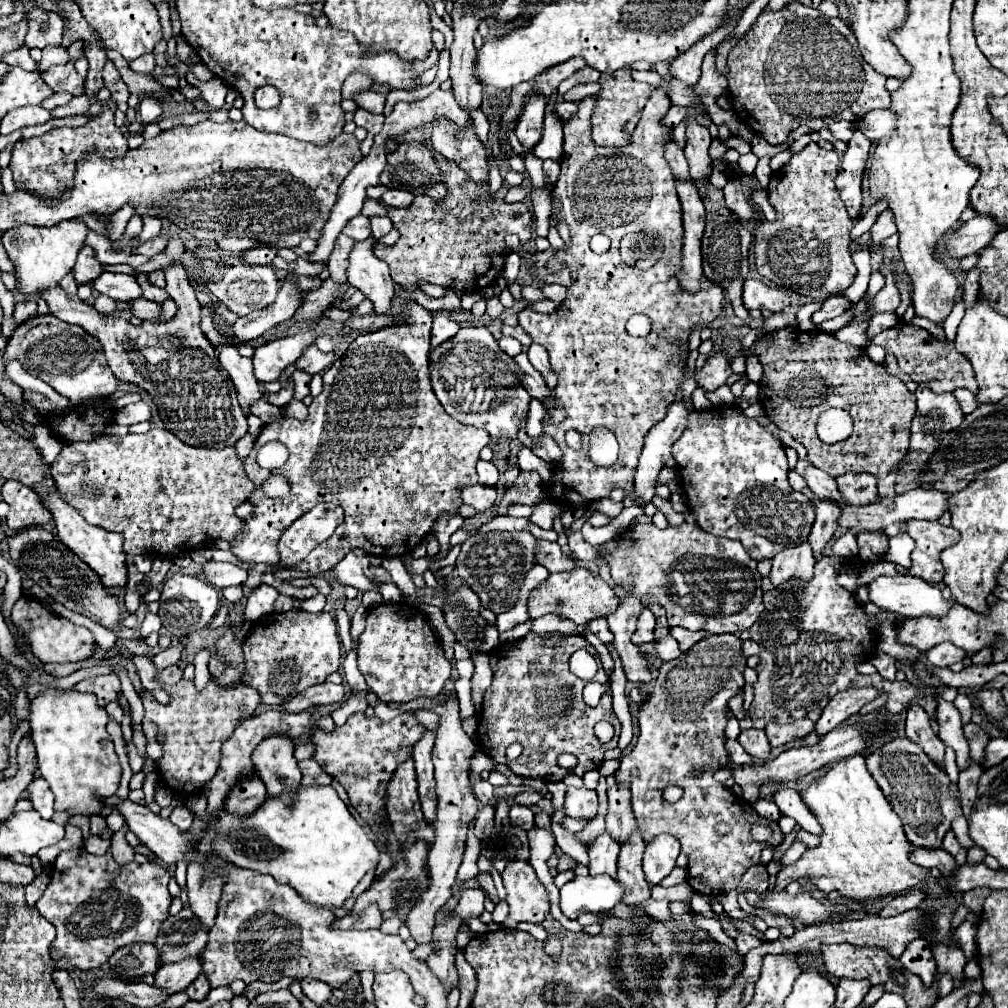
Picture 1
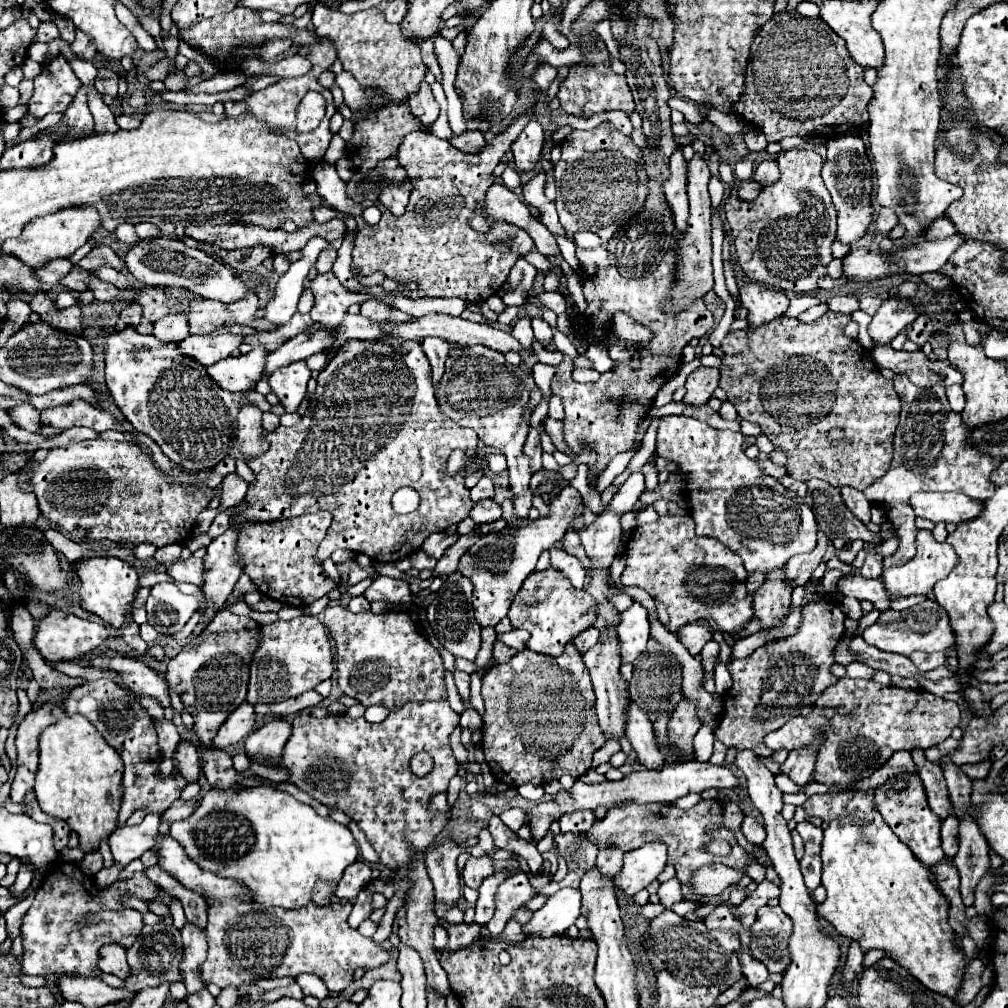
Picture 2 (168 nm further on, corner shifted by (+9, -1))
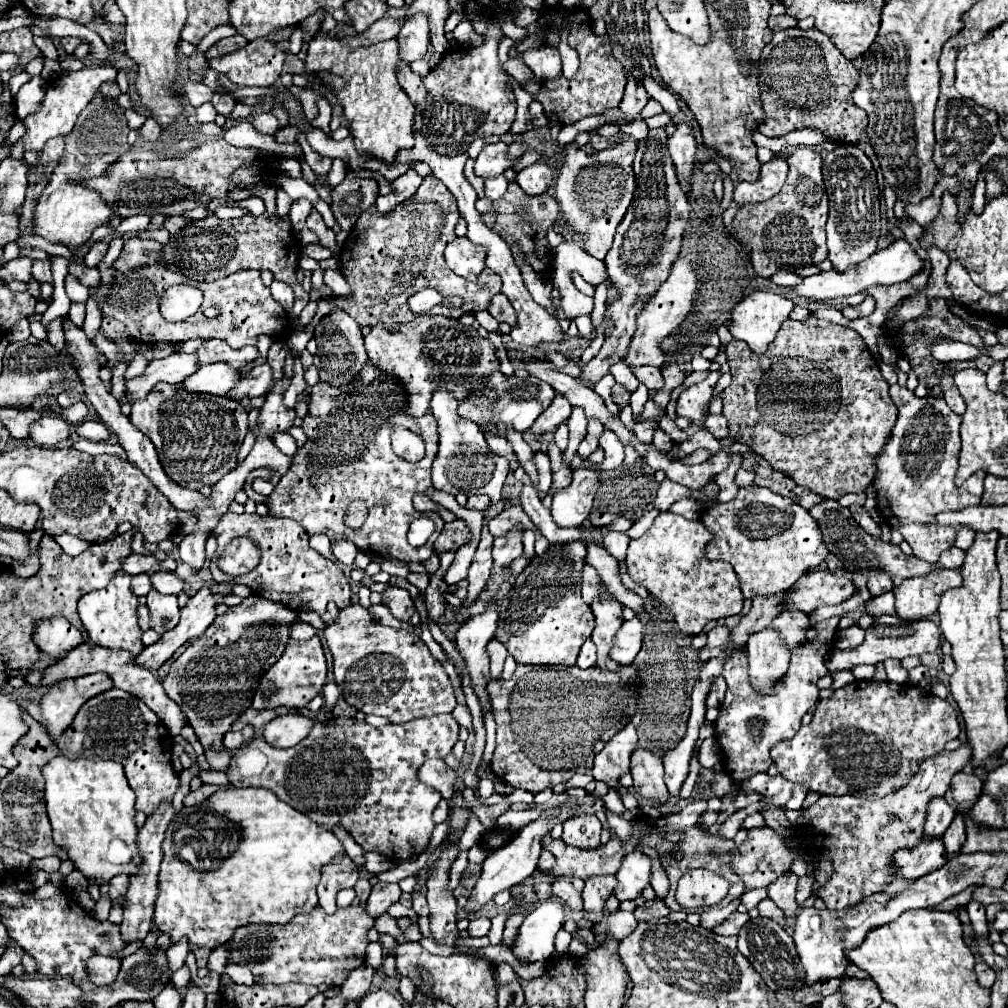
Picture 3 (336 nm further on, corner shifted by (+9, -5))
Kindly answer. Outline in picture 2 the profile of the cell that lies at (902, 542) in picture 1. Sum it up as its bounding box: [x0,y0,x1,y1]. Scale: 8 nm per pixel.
[864,375,1000,563]

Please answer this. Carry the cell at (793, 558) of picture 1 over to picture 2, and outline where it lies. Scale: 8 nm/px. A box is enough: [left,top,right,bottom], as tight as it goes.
[754,569,792,629]

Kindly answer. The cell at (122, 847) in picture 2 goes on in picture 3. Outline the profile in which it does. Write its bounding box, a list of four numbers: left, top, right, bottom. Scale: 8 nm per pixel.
[110,875,128,909]

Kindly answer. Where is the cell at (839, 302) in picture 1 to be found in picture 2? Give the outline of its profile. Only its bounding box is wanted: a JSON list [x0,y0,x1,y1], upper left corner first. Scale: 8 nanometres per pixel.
[828,295,858,313]

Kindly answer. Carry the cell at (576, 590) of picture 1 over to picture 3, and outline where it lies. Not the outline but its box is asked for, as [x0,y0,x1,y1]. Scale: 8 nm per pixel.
[496,541,594,665]

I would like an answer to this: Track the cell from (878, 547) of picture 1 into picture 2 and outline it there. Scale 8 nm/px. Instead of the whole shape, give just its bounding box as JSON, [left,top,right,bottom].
[860,553,882,579]

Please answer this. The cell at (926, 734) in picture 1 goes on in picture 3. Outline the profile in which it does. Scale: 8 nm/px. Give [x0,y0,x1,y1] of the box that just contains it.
[924,799,954,837]

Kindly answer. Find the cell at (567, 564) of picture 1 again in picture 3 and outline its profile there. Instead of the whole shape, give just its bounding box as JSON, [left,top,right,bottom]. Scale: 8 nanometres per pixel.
[582,565,604,605]

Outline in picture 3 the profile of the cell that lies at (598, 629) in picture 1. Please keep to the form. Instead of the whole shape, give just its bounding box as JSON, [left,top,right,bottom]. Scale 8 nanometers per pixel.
[576,639,596,669]

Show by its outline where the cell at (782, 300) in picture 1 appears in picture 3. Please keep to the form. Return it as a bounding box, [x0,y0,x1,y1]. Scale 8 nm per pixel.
[730,291,794,355]

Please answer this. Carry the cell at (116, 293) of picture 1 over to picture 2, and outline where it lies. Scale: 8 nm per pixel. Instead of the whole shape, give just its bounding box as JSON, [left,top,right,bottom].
[60,265,96,291]

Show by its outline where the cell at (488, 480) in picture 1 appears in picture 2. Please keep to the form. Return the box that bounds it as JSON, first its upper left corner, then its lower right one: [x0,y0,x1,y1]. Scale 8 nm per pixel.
[470,475,494,501]

